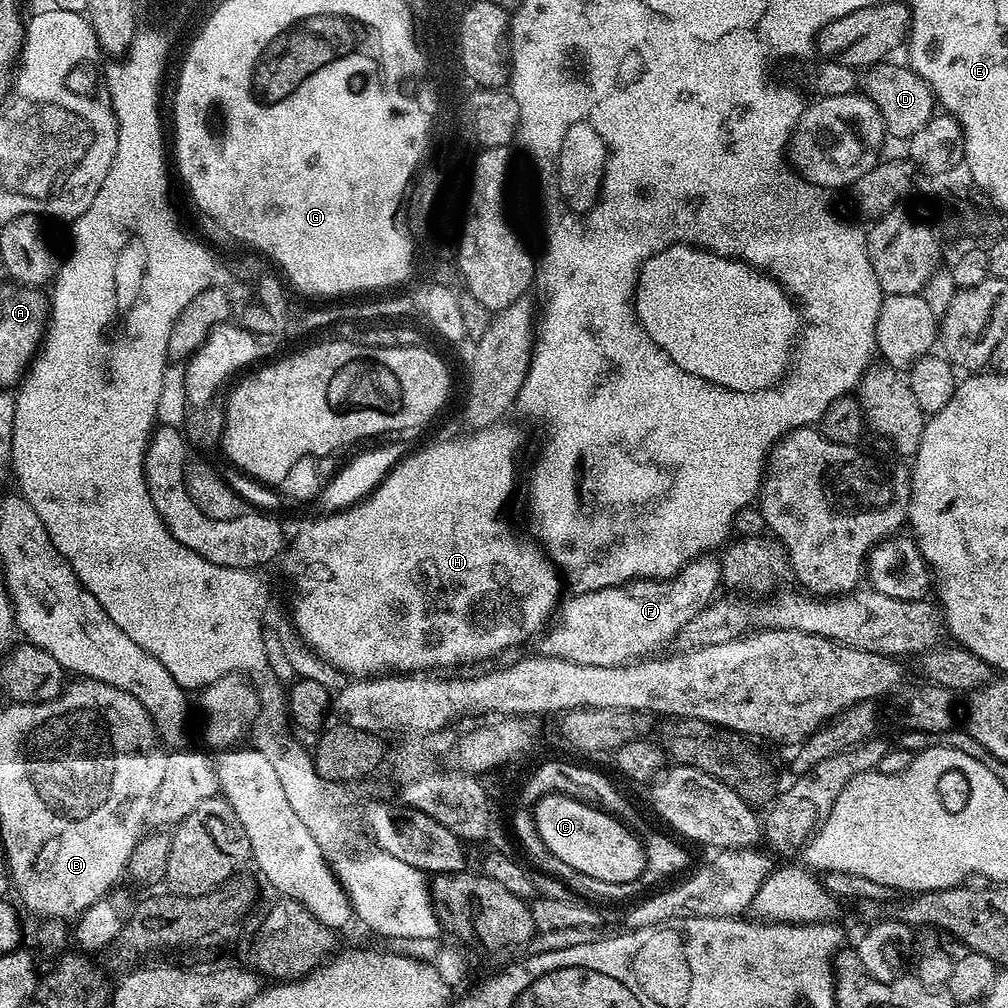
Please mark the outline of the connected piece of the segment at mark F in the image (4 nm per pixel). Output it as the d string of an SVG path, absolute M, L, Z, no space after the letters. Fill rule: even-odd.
M705 554L691 560L671 580L631 580L629 584L576 594L571 597L573 600L565 599L558 612L560 625L557 626L556 633L549 640L539 641L539 651L545 656L573 660L582 666L618 666L651 657L655 648L662 647L667 640L675 641L676 635L686 626L686 622L690 622L712 603L717 595L716 587L721 587L722 584L721 561L717 557L715 560L714 557L715 555Z

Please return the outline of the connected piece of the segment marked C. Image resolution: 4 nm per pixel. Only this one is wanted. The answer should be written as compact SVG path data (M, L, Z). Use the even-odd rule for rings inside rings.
M544 795L534 805L536 829L544 845L566 866L599 880L604 886L639 881L644 868L644 845L627 823L609 813L563 795Z

